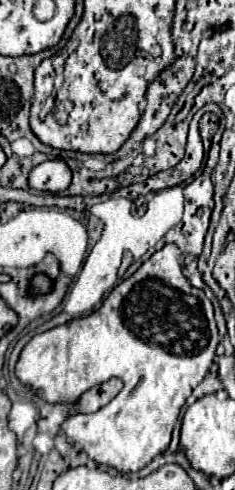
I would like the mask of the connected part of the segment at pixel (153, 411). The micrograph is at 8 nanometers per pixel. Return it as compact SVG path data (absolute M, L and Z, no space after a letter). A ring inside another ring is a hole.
M166 244L162 250L154 252L150 256L150 260L146 260L128 280L120 282L110 294L108 298L104 300L104 304L100 306L100 310L92 312L90 316L84 316L84 318L78 318L78 320L72 320L72 322L66 322L62 326L56 326L52 330L46 330L42 334L36 334L22 350L20 354L20 360L16 364L16 376L22 384L26 386L32 386L40 398L44 398L46 402L72 402L76 400L82 392L86 392L88 388L96 386L96 384L102 384L110 378L120 378L124 382L124 388L118 392L118 396L104 408L100 408L98 412L94 414L78 414L76 418L68 418L62 428L66 432L66 436L70 440L74 440L92 460L96 460L98 464L106 464L106 466L112 466L116 468L118 472L138 472L140 468L144 468L146 464L150 464L158 454L162 454L168 444L170 444L170 436L172 436L172 430L174 430L174 424L180 416L180 410L182 406L186 404L186 398L192 394L192 388L196 384L202 382L202 378L206 376L206 372L210 370L212 366L212 360L214 360L214 352L216 352L216 346L218 346L218 330L216 330L216 322L214 322L214 310L212 310L212 304L210 300L204 296L202 290L194 288L182 274L182 266L180 266L180 250L176 244Z

